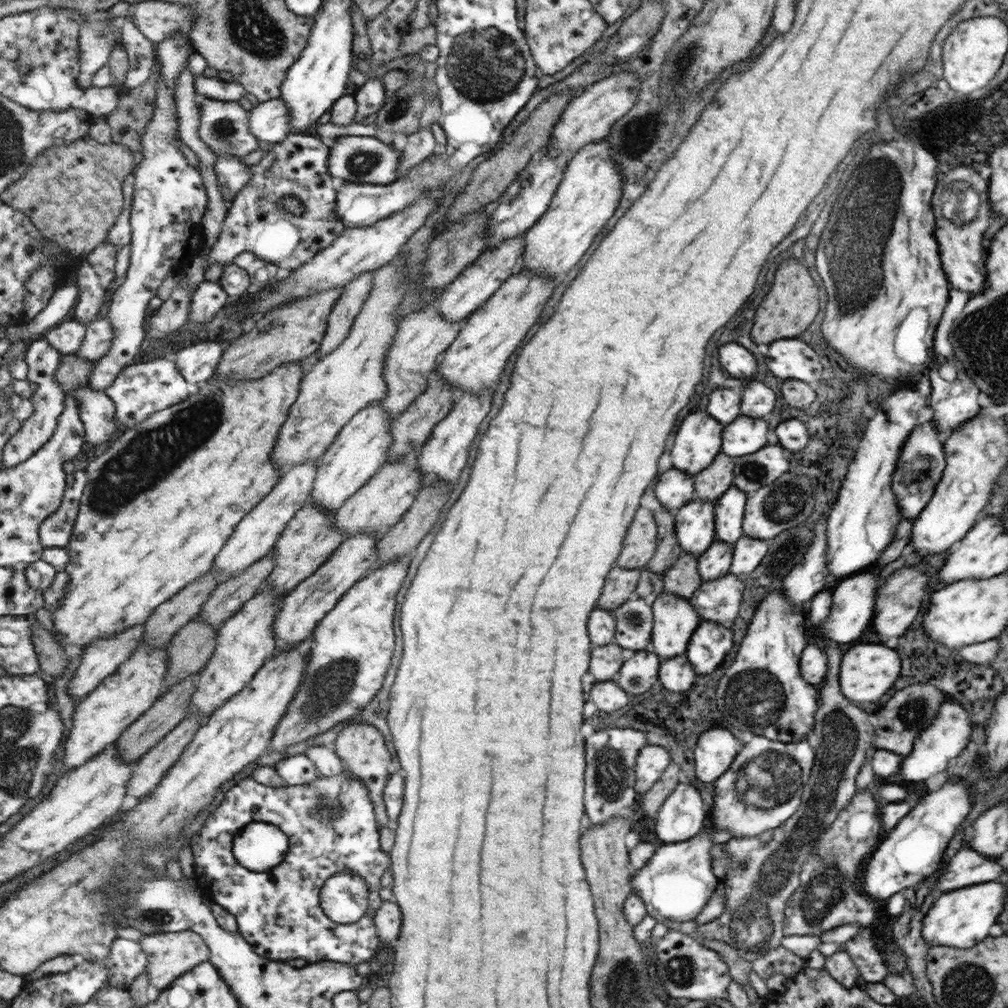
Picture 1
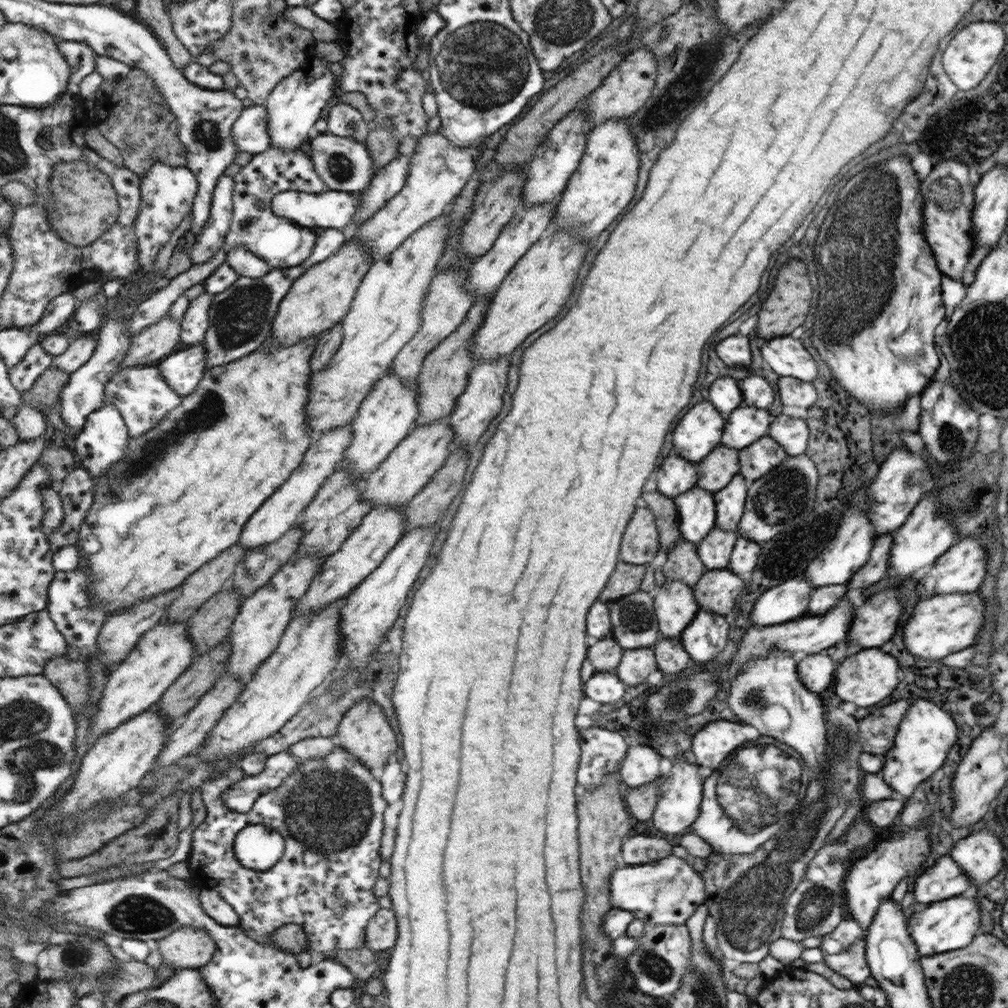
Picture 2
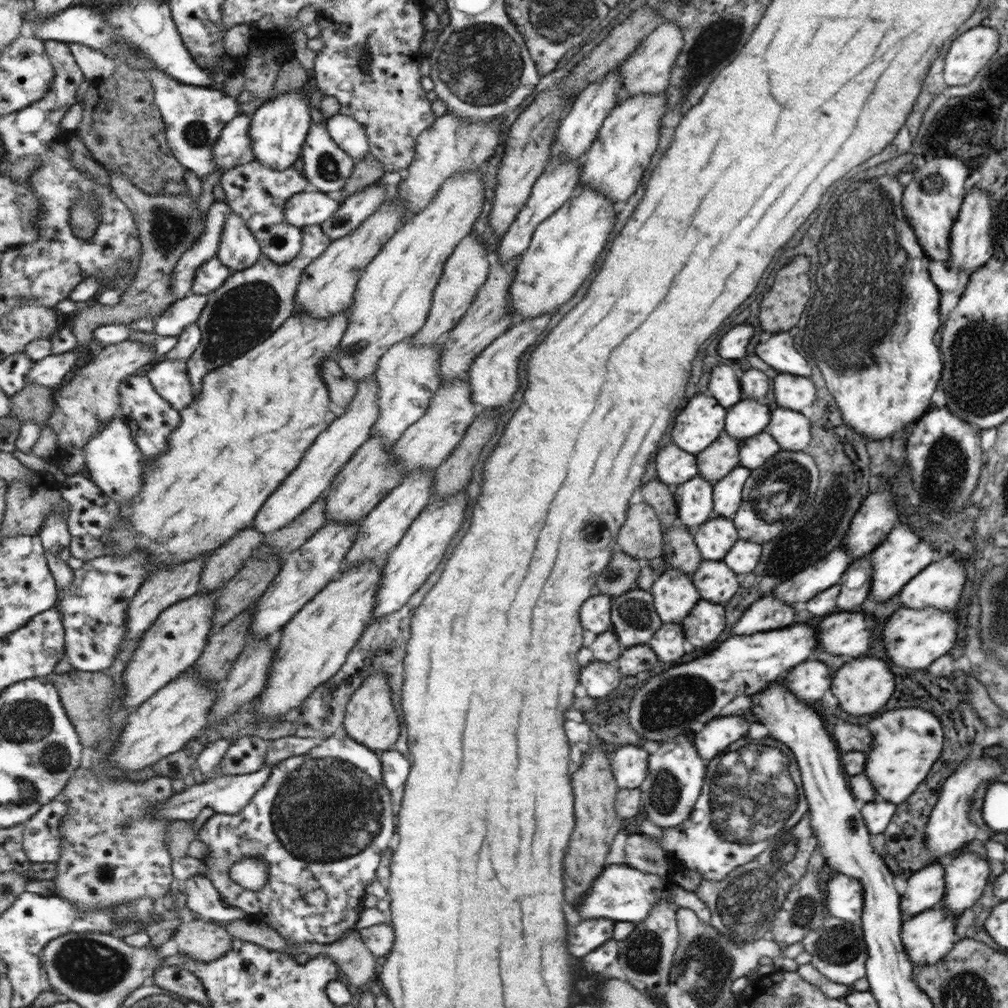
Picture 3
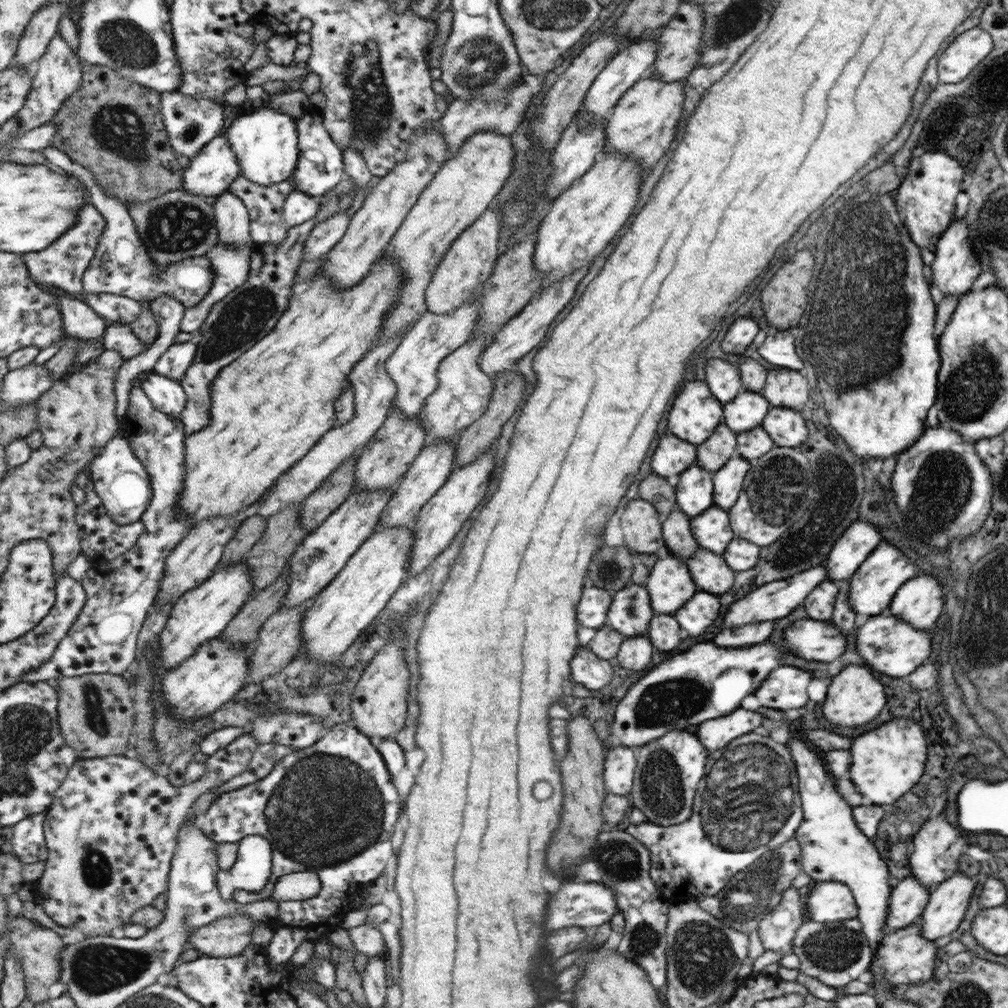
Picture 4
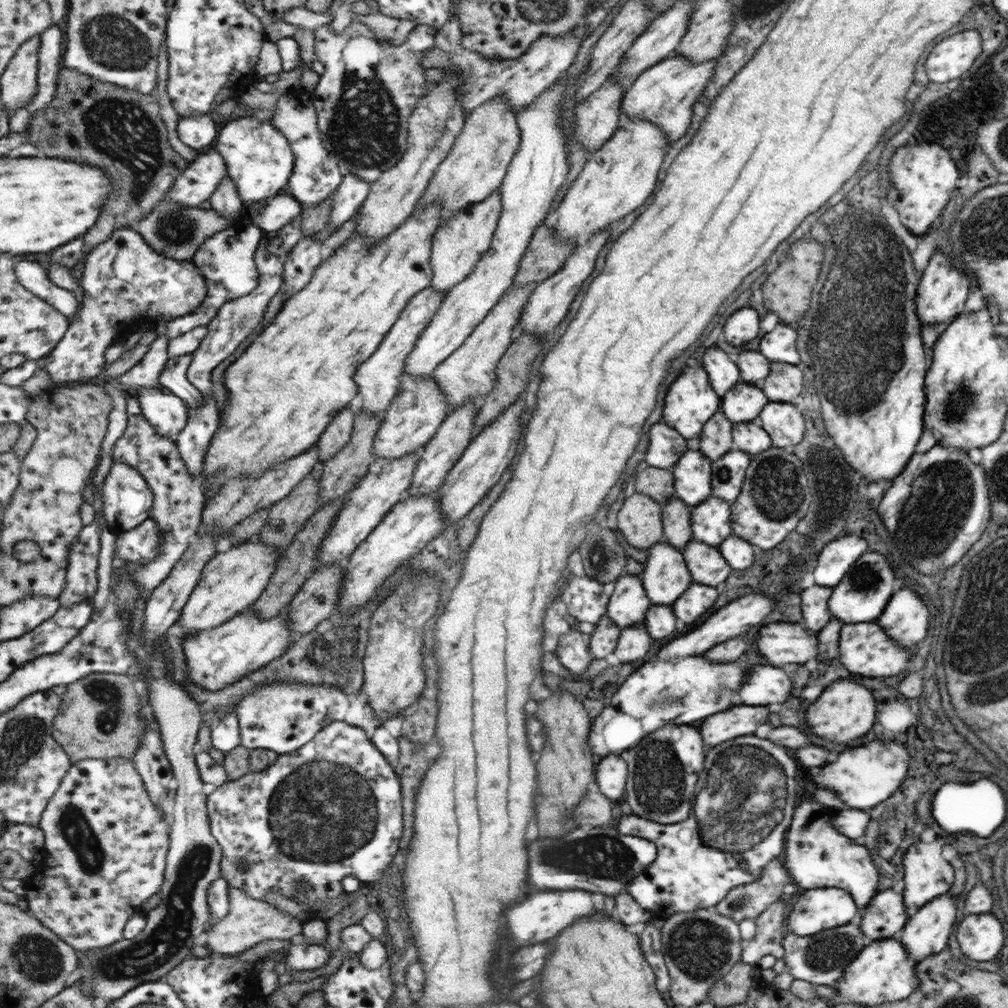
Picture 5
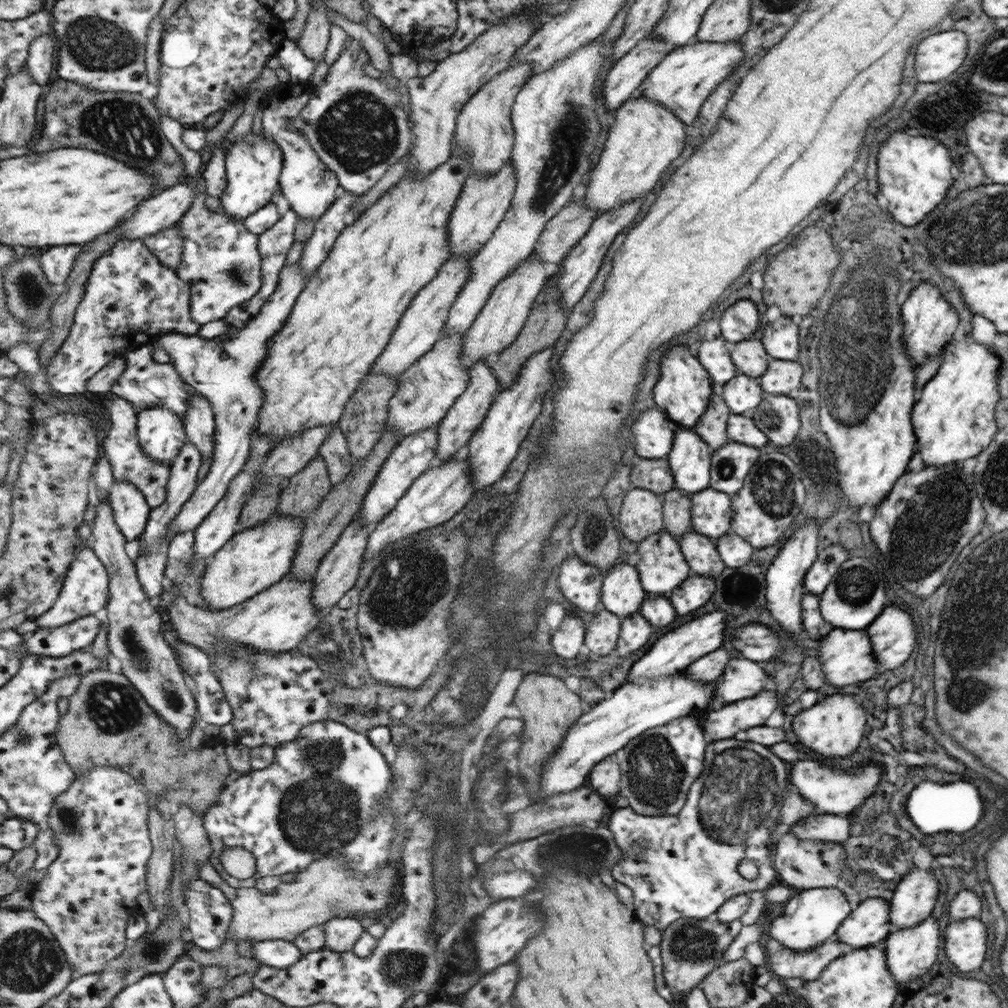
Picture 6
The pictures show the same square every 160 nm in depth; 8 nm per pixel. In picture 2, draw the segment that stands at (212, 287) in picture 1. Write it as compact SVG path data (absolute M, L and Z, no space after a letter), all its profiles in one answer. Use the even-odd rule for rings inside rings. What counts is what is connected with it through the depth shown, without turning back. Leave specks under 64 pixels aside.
M203 292L191 300L188 314L181 320L182 342L187 346L197 345L204 342L210 325L209 309L215 294Z

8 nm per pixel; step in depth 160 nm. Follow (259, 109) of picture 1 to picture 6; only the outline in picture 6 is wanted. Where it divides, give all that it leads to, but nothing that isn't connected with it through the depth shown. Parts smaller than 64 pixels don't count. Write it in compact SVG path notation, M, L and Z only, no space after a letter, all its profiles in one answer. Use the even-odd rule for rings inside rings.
M202 171L181 183L168 188L153 198L140 204L139 209L123 224L123 240L144 241L147 237L157 235L177 224L191 208L198 192L205 191L206 183Z

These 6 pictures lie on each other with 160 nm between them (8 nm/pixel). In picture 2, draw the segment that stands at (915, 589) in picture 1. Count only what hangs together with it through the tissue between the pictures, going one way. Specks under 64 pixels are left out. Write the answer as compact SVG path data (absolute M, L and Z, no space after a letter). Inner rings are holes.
M900 588L877 592L866 598L849 623L847 640L859 648L879 648L897 632L905 593Z

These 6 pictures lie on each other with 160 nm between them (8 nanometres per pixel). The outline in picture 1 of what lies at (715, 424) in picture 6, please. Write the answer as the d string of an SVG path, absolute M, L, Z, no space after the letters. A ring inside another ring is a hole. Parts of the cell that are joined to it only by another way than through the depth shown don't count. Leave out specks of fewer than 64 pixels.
M721 453L717 460L712 461L709 468L705 467L705 472L699 471L693 475L695 498L710 503L719 499L735 481L735 459Z

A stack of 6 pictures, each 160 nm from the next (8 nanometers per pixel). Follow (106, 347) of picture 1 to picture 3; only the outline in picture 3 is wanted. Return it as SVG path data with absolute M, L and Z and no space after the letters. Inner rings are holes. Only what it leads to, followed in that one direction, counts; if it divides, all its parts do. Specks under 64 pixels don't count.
M76 349L61 355L51 355L35 361L31 367L31 374L27 376L27 385L43 385L59 388L63 377L67 376L77 366Z

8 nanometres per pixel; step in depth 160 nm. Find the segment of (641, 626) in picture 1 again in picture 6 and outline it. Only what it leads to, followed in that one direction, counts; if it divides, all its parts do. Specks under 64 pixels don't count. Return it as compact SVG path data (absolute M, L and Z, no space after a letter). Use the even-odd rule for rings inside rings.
M623 561L614 564L602 578L600 593L604 610L612 612L620 620L639 611L645 598L639 582L636 568Z

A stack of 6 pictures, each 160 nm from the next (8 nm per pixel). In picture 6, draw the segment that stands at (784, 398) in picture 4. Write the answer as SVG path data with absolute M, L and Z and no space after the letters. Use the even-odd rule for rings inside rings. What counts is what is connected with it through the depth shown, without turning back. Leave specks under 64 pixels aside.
M770 358L758 383L764 393L786 395L800 385L801 378L801 366L797 362Z

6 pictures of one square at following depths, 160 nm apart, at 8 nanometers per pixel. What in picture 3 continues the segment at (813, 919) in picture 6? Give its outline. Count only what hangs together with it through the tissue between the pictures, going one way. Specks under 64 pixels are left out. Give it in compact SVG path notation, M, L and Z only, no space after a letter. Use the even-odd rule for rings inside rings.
M844 874L833 875L833 878L828 880L825 900L829 916L860 924L863 892L858 880Z

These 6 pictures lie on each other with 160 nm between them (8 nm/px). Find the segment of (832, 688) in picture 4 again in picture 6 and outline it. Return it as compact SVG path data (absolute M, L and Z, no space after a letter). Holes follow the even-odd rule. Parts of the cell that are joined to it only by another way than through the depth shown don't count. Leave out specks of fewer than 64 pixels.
M826 690L811 708L800 710L793 716L791 730L803 750L808 748L815 754L821 754L823 758L834 760L834 758L849 756L859 746L859 740L863 736L863 726L865 726L865 709L851 696L841 696L841 694L840 691Z

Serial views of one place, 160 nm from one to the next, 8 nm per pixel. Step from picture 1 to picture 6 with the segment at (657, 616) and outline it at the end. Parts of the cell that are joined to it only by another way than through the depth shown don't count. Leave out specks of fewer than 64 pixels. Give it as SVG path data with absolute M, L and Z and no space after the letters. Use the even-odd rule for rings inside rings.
M667 530L654 532L637 543L636 552L639 554L639 560L637 560L636 572L639 574L645 592L667 596L673 588L677 588L683 580L692 575L688 564L685 564L686 560L681 556L682 552L679 552L679 547L677 540Z

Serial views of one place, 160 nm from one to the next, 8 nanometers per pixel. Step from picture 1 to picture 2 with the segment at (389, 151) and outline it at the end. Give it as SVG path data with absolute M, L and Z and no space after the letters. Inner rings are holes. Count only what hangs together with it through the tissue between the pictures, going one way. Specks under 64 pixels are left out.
M326 132L320 135L314 134L306 146L309 150L309 157L313 158L316 170L329 190L356 193L371 183L375 167L373 167L373 158L369 157L369 150L365 148L363 142Z

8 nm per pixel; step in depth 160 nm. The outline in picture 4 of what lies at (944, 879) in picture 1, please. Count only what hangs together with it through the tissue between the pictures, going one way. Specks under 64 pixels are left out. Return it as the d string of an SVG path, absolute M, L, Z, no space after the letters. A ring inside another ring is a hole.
M912 875L898 881L888 900L883 933L886 935L916 922L928 903L929 892L931 890L917 882Z

